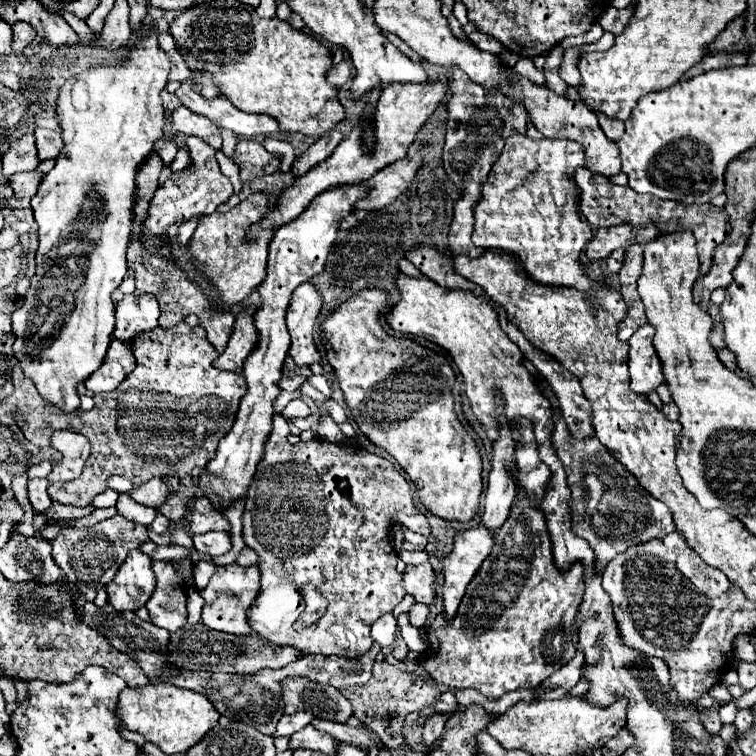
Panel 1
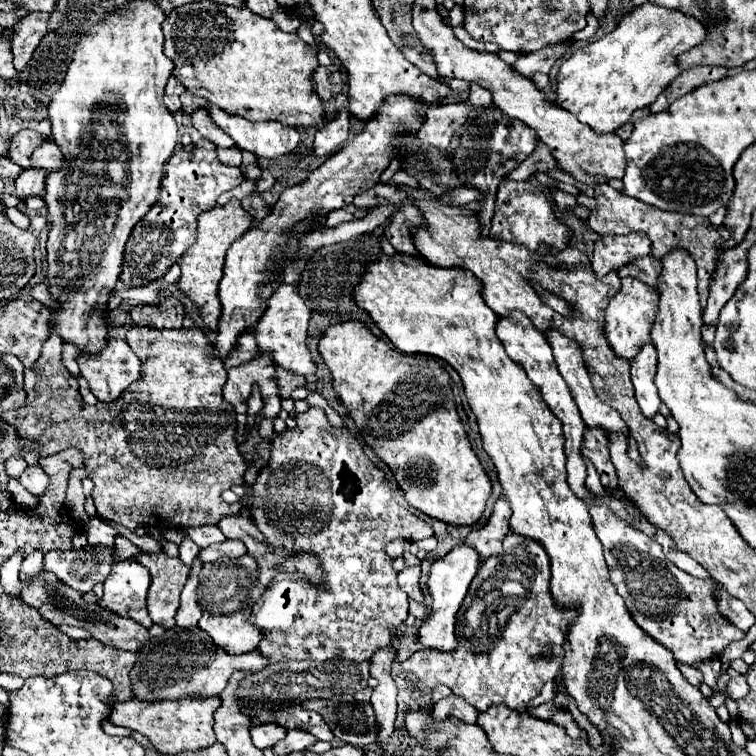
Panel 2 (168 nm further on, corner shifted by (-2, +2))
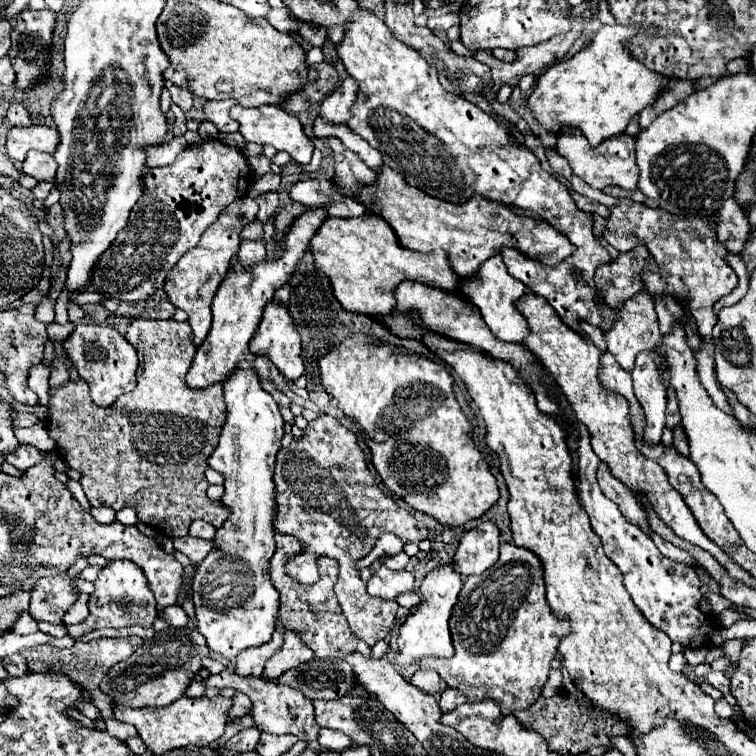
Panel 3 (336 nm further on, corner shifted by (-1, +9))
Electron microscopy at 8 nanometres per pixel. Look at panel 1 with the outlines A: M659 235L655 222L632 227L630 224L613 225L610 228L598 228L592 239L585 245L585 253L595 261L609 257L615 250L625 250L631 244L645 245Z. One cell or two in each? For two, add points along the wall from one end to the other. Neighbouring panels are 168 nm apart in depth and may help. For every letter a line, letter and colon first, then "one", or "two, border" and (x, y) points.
A: one

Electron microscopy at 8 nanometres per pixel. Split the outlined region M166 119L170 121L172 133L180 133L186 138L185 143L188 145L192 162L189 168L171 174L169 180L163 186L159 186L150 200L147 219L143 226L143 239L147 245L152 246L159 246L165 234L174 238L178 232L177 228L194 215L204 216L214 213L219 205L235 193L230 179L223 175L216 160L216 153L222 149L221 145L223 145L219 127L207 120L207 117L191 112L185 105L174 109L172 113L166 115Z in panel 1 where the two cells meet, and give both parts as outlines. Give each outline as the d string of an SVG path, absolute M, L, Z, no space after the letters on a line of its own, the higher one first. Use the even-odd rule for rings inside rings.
M180 105L177 109L168 115L166 119L170 121L172 133L180 133L185 138L189 136L200 137L211 145L211 148L221 150L223 145L222 136L219 133L219 127L207 117L199 116L198 113L191 112L185 105Z
M189 136L185 139L185 143L188 145L189 156L192 160L191 166L171 174L169 180L163 186L159 186L150 200L147 219L143 226L143 239L147 245L159 246L159 242L162 241L165 234L174 238L178 232L177 228L183 222L191 219L194 215L204 216L214 213L219 205L222 205L235 193L230 179L223 175L218 166L216 153L219 150L211 148L211 145L196 136Z

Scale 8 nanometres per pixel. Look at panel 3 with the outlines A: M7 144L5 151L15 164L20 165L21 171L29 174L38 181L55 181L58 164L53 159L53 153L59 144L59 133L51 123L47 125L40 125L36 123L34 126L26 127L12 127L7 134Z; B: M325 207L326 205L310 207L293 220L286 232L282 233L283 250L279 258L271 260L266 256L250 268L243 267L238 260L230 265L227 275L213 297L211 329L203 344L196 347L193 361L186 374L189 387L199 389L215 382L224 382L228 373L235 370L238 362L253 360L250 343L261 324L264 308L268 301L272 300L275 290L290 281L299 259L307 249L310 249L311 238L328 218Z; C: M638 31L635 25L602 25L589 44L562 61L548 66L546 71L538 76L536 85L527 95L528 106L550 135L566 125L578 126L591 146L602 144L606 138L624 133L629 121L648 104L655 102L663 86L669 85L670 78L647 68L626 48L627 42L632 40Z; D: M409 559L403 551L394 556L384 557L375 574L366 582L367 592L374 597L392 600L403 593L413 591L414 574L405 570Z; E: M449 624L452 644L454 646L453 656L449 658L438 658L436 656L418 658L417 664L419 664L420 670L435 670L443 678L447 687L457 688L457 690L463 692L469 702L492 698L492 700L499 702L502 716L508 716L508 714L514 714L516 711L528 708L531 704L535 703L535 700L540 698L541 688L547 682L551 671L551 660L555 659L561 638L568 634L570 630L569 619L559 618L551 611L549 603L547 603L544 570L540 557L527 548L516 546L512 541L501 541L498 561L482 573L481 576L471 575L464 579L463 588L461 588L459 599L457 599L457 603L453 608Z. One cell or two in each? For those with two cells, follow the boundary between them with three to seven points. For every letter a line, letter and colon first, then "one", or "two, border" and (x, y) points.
A: two, border (51, 155), (47, 151), (33, 148), (25, 156), (21, 164)
B: one
C: one
D: two, border (383, 560), (387, 566), (393, 569), (404, 569)
E: one

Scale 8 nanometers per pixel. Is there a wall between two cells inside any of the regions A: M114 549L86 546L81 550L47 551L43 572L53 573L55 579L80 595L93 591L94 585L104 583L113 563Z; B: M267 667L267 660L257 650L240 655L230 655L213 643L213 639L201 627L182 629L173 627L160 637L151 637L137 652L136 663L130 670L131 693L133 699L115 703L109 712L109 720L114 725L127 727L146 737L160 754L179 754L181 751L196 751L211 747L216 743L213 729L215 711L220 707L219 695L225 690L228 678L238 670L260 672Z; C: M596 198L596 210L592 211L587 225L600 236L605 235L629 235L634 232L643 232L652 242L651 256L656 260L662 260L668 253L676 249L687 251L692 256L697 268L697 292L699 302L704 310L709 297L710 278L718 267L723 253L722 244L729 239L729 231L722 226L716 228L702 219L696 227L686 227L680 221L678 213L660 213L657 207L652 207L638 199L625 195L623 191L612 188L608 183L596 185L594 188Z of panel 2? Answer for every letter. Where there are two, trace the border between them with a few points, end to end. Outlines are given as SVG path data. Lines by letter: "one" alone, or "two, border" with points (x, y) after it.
A: one
B: two, border (218, 697), (184, 697), (176, 700), (163, 699), (155, 701), (133, 699)
C: one

